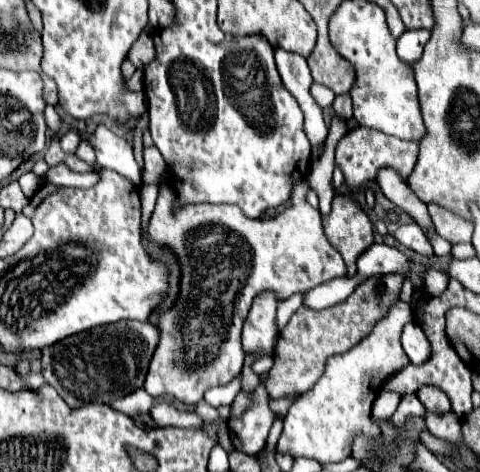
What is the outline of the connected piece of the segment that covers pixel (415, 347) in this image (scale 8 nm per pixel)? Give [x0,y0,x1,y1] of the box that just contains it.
[401,323,433,365]

